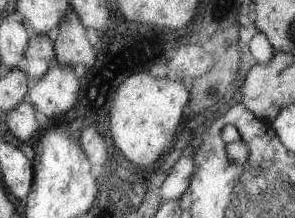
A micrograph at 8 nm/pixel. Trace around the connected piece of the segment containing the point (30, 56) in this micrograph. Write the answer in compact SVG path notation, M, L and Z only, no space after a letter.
M36 34L25 49L18 69L25 71L32 81L40 80L51 67L51 61L55 59L52 38L49 34Z

